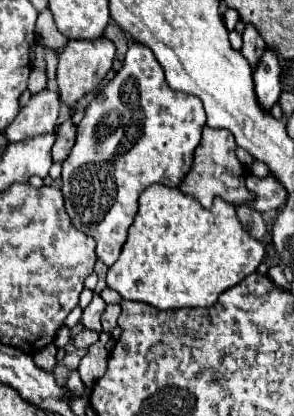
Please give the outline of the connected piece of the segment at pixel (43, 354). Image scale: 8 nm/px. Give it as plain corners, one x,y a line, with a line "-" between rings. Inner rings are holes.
48,345
33,354
33,360
36,366
46,371
54,371
56,367
56,345

